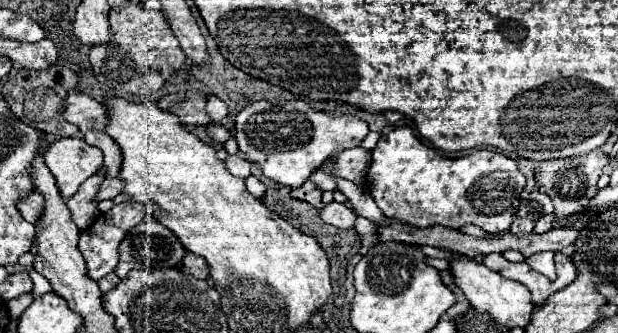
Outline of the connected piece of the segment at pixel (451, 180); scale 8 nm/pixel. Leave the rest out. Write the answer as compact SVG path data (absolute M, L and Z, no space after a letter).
M396 127L382 135L378 145L372 151L372 165L366 175L366 185L372 197L376 199L380 211L386 217L398 219L416 227L444 225L452 229L460 229L462 225L476 225L486 233L500 235L506 233L514 221L514 215L520 205L520 193L526 185L524 175L518 171L516 161L490 149L478 149L466 157L446 157L436 149L424 145L410 127Z

